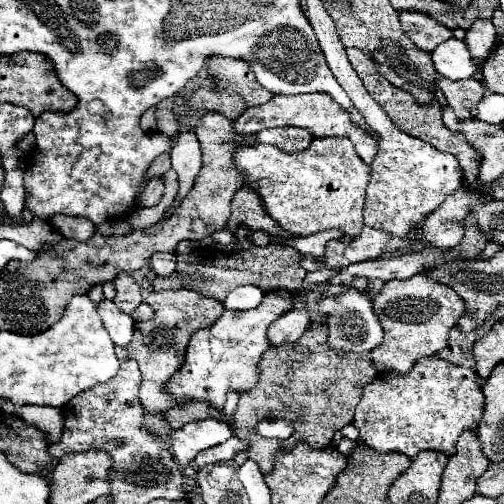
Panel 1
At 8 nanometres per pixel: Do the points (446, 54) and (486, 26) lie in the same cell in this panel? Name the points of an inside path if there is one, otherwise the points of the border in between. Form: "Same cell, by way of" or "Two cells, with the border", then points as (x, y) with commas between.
Two cells, with the border (463, 42), (463, 45), (466, 45), (469, 48), (469, 51), (471, 52), (473, 59), (478, 64), (481, 65)

